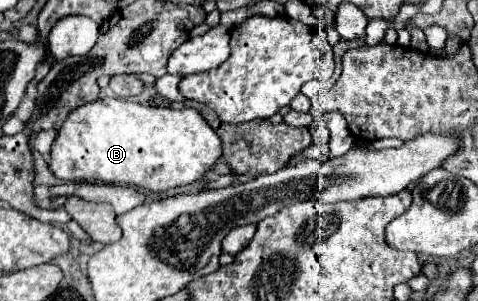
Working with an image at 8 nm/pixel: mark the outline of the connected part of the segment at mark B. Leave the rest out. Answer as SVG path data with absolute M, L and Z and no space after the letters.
M100 98L70 112L60 126L50 152L50 172L68 182L106 182L120 186L138 186L150 192L186 186L200 180L220 158L222 142L206 120L194 108L156 108L122 98Z

